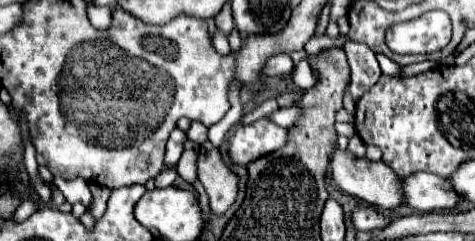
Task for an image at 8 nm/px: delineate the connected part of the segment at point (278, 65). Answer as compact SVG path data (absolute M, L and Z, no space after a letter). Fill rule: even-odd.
M278 54L274 58L270 58L268 66L264 68L264 74L266 76L280 76L280 74L290 74L292 72L292 67L294 62L288 54Z

